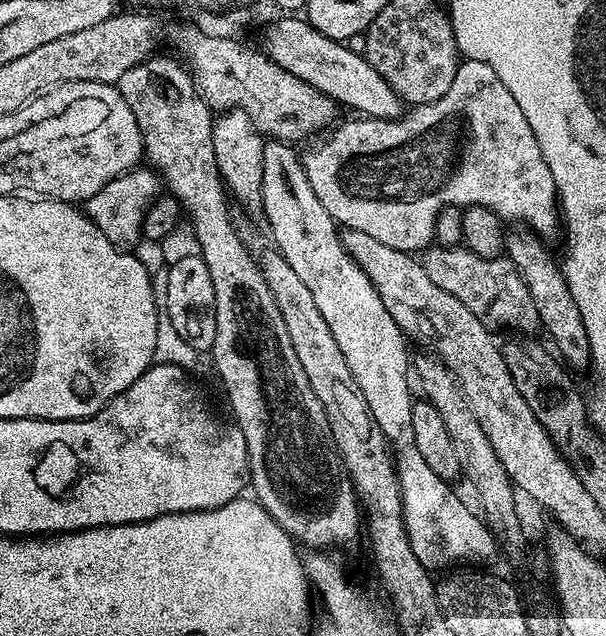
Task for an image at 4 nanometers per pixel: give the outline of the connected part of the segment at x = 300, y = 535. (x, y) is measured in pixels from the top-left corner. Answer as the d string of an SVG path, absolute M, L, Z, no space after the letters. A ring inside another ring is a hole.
M144 70L122 74L118 87L138 122L147 163L179 202L187 223L197 236L199 256L206 262L206 270L210 270L210 282L214 282L212 312L216 315L216 333L210 357L224 383L224 392L232 407L231 419L242 430L242 438L246 438L250 488L256 491L254 496L259 504L293 541L309 544L312 550L336 550L332 548L339 544L352 544L362 536L362 509L330 434L326 410L322 410L322 402L318 402L314 390L310 390L306 370L302 370L302 362L298 362L298 354L294 354L294 346L290 346L290 334L286 334L286 322L282 322L282 314L278 314L278 302L274 302L274 294L270 294L262 270L258 270L236 233L236 220L228 209L226 185L214 158L213 109L196 94L192 94L188 104L176 104L171 90L154 73L140 71Z

